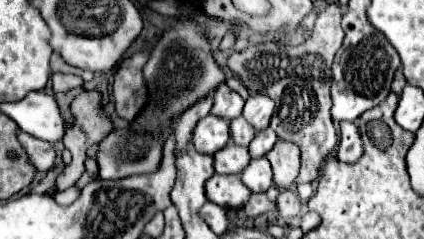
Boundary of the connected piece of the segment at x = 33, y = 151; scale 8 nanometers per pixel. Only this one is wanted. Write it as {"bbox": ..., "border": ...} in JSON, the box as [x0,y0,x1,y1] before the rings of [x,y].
{"bbox":[17,130,55,172],"border":[[[21,130],[17,132],[17,140],[25,148],[25,152],[29,156],[29,164],[35,166],[37,172],[51,170],[51,166],[55,162],[55,150],[53,150],[53,146],[49,142],[43,142],[39,138],[33,138],[31,134],[25,134]]]}

